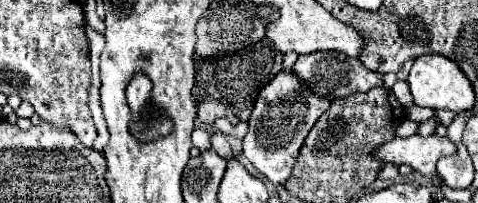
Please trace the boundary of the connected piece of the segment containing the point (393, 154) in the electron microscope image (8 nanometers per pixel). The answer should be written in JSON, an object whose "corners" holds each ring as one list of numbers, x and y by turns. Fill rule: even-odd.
{"corners":[[436,134,422,138,422,136,408,136,408,138,392,138,380,148,372,152,374,160,384,164,408,164,416,172,424,174,434,186,438,186,436,164,442,156,454,154,456,146,448,138,440,138]]}

